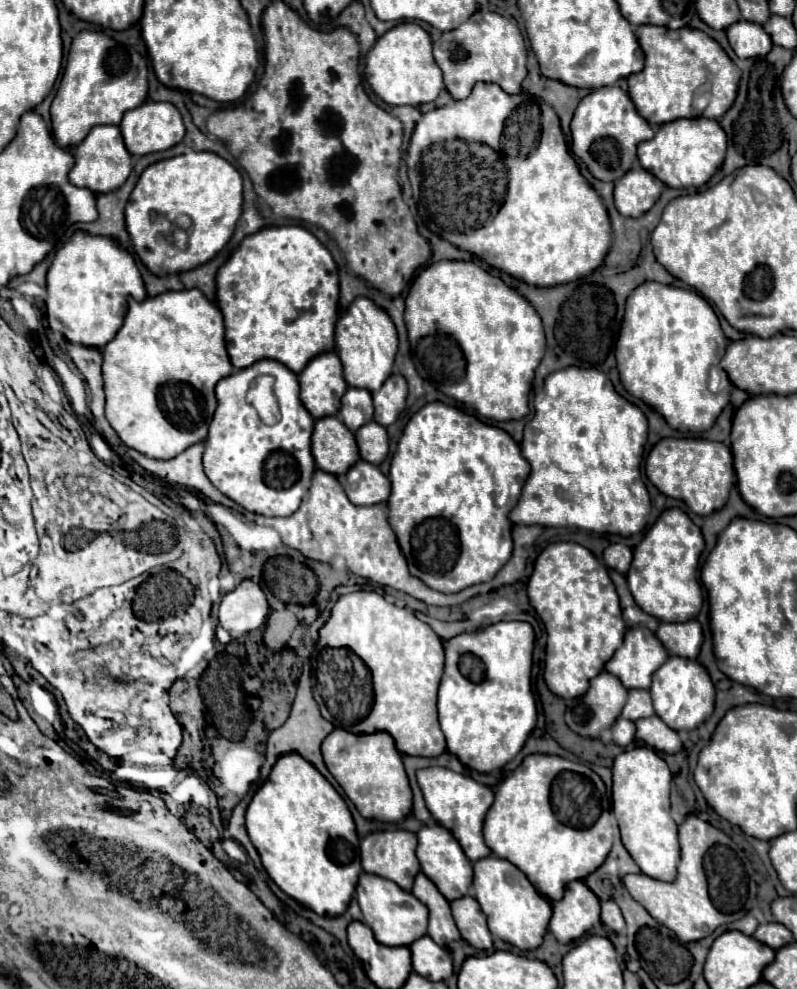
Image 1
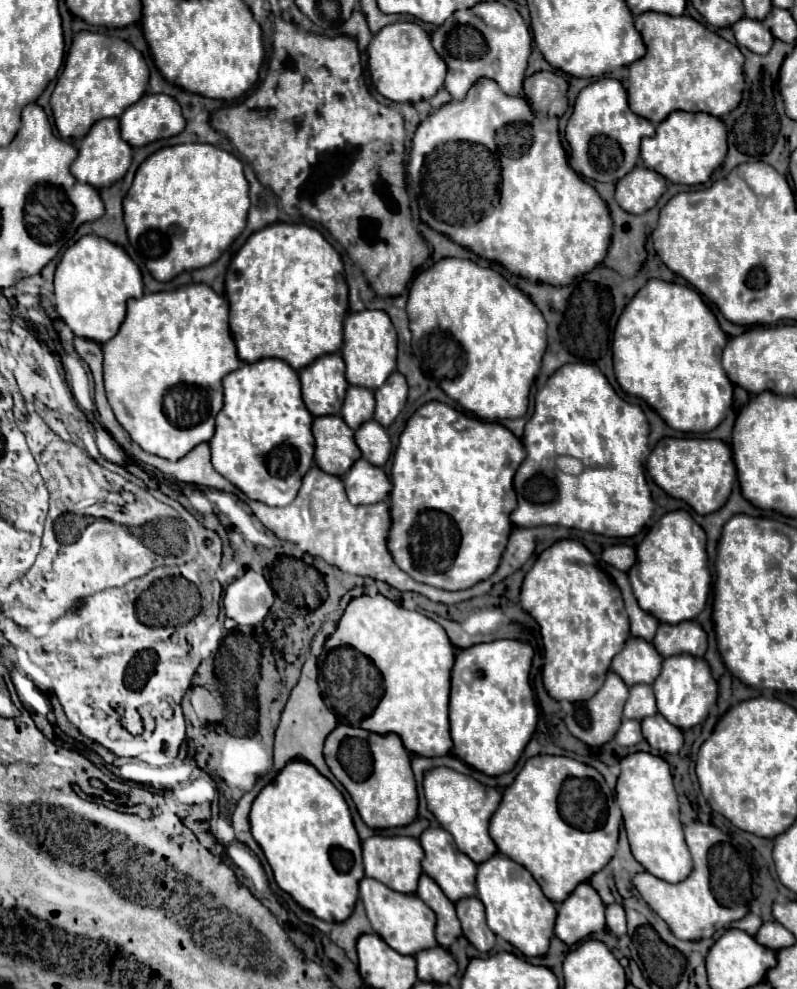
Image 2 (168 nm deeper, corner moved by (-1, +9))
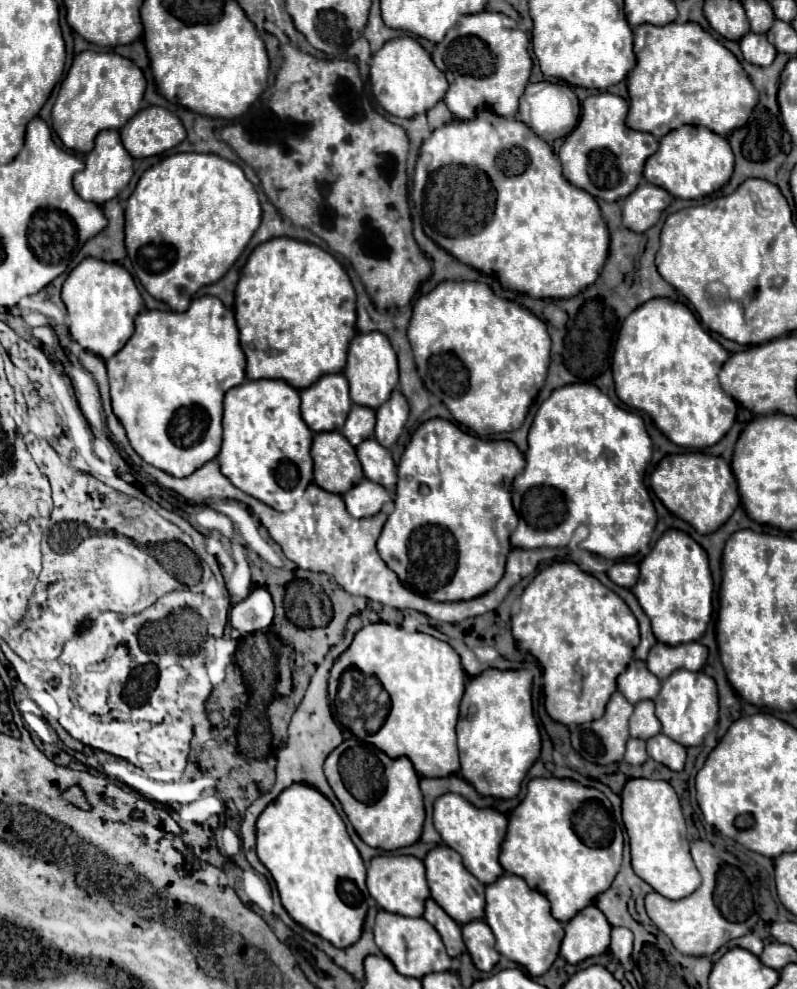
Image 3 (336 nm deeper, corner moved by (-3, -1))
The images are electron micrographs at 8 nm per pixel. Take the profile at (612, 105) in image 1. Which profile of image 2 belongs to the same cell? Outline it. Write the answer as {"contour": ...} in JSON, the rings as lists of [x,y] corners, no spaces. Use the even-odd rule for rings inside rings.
{"contour":[[[608,77],[594,81],[578,93],[566,127],[566,141],[572,149],[570,165],[576,173],[588,179],[614,183],[636,165],[640,157],[640,141],[642,137],[652,137],[654,129],[656,127],[650,121],[630,111],[628,95],[620,81]]]}

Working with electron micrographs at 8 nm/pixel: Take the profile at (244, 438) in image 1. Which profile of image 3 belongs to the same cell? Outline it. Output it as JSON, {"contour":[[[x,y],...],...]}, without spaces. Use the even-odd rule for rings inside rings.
{"contour":[[[246,379],[224,395],[224,441],[218,453],[222,473],[240,491],[276,511],[290,511],[312,483],[310,445],[314,433],[300,419],[300,395],[280,379]]]}

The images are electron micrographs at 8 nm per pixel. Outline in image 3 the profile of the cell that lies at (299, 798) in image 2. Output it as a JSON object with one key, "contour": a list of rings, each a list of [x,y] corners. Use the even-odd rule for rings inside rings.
{"contour":[[[296,783],[262,811],[256,823],[256,839],[258,859],[276,881],[288,915],[334,947],[356,943],[370,907],[366,867],[334,805],[314,787]]]}

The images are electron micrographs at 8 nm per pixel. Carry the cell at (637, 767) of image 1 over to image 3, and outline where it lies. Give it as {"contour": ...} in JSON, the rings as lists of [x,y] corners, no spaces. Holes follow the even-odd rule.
{"contour":[[[630,779],[622,789],[622,819],[630,837],[632,869],[666,899],[684,899],[700,887],[700,873],[690,857],[686,823],[676,791],[666,781]]]}

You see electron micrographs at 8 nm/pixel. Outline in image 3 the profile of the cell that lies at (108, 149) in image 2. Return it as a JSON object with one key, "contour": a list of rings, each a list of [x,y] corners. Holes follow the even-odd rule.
{"contour":[[[102,131],[98,137],[96,137],[96,147],[86,155],[86,169],[80,171],[76,177],[74,177],[74,189],[76,193],[86,199],[86,201],[92,201],[96,205],[102,205],[110,199],[114,199],[132,179],[132,157],[128,155],[128,151],[124,149],[122,141],[120,141],[120,135],[118,131]]]}

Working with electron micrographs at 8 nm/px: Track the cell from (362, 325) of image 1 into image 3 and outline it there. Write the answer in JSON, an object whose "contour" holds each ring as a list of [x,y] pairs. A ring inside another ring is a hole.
{"contour":[[[358,333],[348,349],[348,365],[344,369],[344,377],[350,383],[350,399],[362,407],[380,407],[388,395],[396,389],[399,379],[398,361],[396,353],[390,347],[388,339],[382,333]]]}

